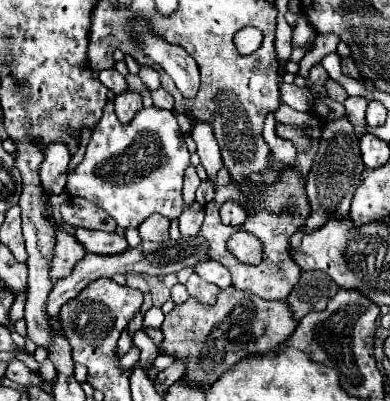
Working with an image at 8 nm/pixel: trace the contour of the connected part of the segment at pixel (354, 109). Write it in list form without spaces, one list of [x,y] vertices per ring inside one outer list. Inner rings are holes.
[[[350,96],[344,104],[346,110],[348,110],[348,118],[356,128],[356,136],[364,134],[364,126],[358,126],[358,124],[364,124],[364,114],[366,114],[368,104],[370,104],[370,100],[364,98],[364,96]]]

